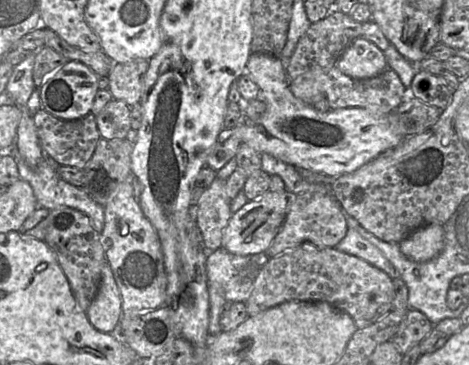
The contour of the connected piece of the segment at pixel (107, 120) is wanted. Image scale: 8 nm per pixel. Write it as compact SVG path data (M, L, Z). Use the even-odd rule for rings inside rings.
M112 99L96 116L97 127L104 139L124 139L130 125L130 106L125 102Z

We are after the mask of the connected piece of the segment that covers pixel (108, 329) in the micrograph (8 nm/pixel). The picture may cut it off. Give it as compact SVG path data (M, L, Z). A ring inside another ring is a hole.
M108 262L102 269L98 292L86 311L89 322L100 332L112 333L120 322L122 298Z

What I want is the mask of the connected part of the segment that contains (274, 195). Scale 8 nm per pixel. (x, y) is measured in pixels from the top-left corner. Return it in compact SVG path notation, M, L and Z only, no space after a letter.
M267 191L254 200L249 200L237 212L232 213L226 226L222 248L240 256L263 256L278 234L286 217L291 196L285 192Z

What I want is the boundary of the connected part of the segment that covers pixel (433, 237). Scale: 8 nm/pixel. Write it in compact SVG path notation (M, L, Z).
M443 225L420 227L399 242L402 254L414 262L426 262L438 256L445 246Z

